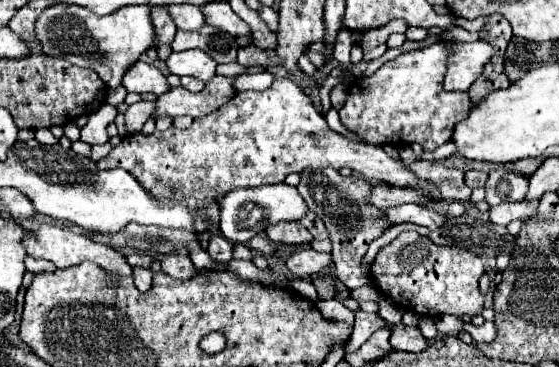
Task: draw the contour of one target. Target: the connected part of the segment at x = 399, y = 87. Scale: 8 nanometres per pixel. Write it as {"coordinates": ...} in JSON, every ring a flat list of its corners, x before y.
{"coordinates":[[435,42,385,62,371,76,355,78,349,86,347,102,339,110,341,124,371,144,405,148,417,142,423,150,433,152,449,142,455,124,469,116,471,104,467,92,443,90,447,54,445,42]]}

